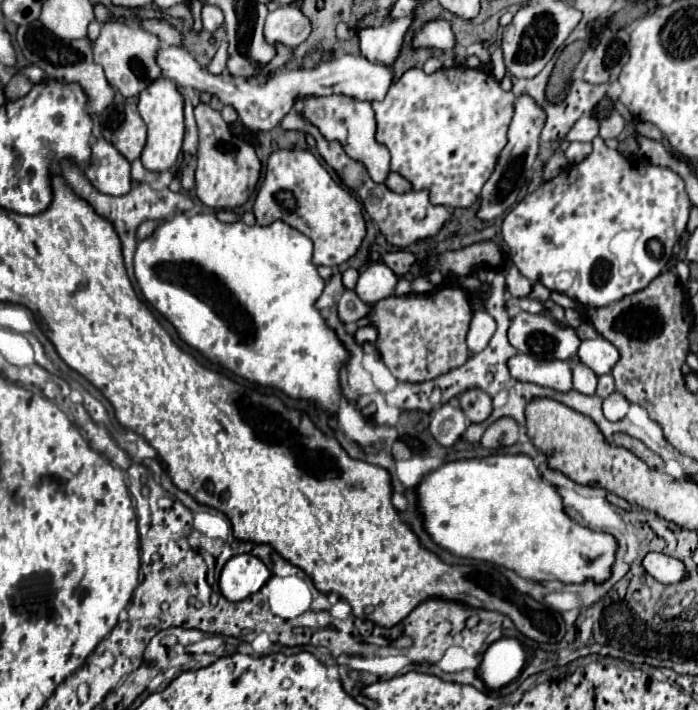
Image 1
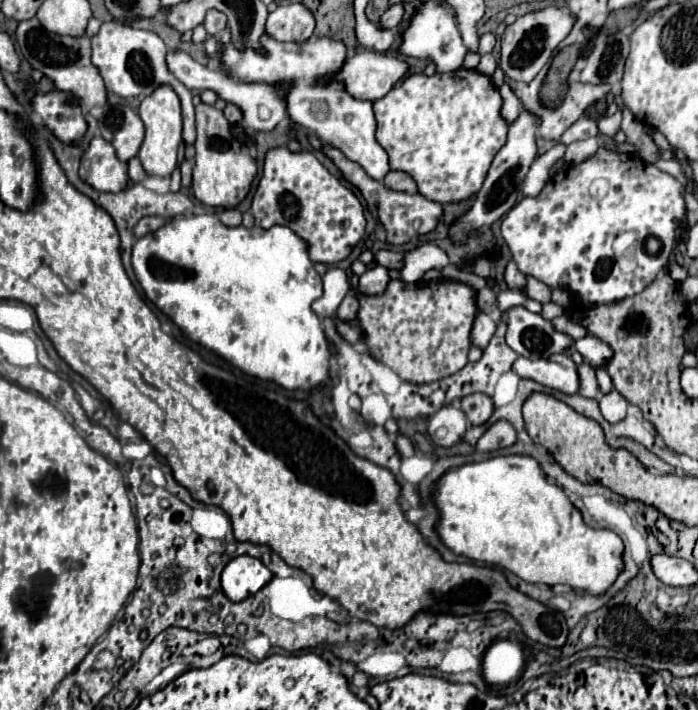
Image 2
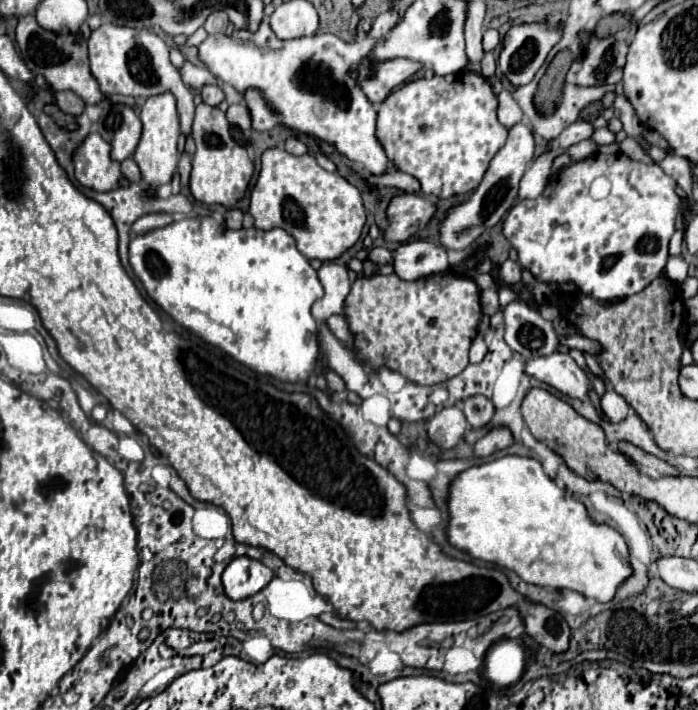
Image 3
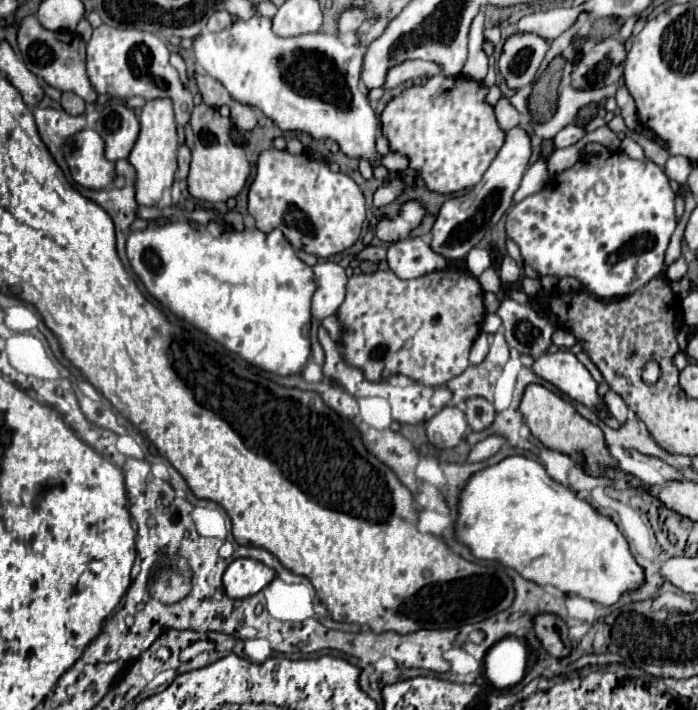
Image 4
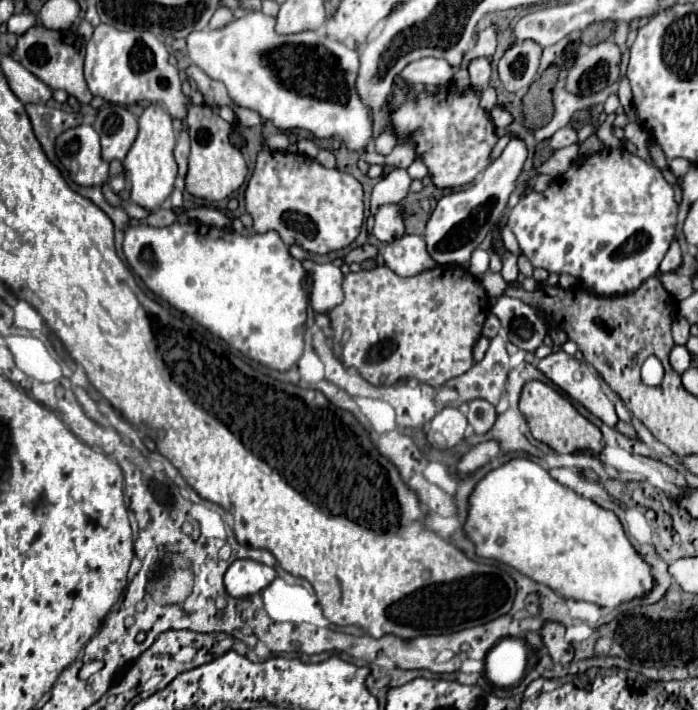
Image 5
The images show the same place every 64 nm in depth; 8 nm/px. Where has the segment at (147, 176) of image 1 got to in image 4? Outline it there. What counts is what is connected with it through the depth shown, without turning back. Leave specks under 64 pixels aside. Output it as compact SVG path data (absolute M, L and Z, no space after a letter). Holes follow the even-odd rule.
M118 160L116 162L116 176L124 176L126 184L134 184L136 172L134 172L134 168L132 168L132 164L128 160Z

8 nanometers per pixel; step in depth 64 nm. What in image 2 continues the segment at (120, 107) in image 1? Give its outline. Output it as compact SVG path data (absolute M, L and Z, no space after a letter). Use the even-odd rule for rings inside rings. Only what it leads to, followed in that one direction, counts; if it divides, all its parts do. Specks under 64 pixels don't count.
M126 104L110 106L100 118L98 128L102 138L114 146L116 156L122 162L138 154L138 148L144 140L144 124L130 106Z

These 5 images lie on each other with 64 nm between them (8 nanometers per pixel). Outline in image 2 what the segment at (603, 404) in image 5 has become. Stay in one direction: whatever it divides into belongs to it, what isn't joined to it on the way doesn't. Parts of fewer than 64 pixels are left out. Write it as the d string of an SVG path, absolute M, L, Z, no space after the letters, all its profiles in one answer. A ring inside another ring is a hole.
M552 354L550 358L540 358L540 360L528 360L520 356L512 368L518 376L530 378L564 394L580 392L578 368L572 362L572 358L566 354Z

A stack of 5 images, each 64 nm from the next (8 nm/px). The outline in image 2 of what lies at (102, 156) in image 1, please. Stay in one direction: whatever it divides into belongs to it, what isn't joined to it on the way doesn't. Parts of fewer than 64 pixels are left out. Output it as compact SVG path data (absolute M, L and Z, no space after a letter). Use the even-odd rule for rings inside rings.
M94 136L88 150L80 158L80 180L98 192L120 192L128 184L126 164L116 160L112 144L102 136Z

